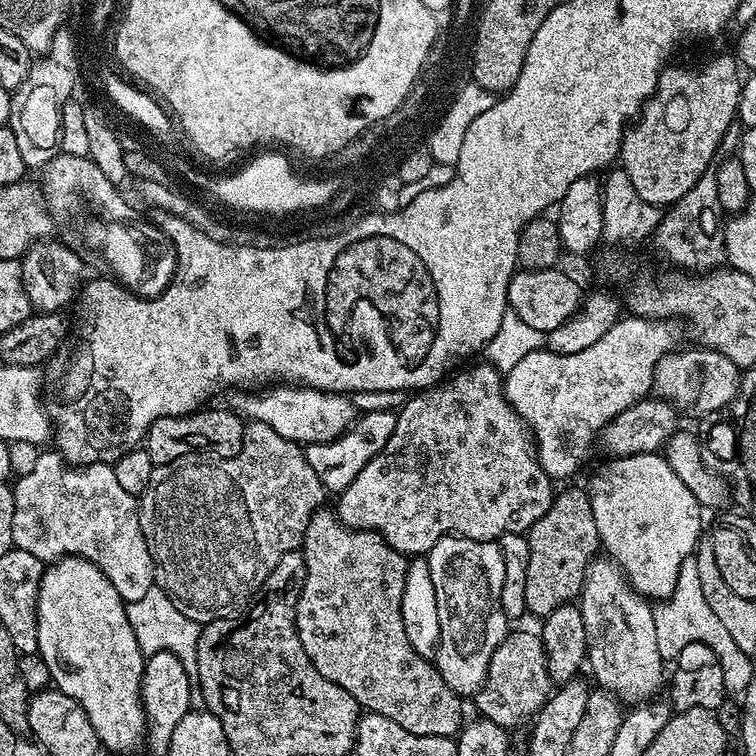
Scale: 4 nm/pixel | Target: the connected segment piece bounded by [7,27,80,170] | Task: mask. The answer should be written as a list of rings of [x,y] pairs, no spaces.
[[[67,27],[59,28],[54,34],[52,44],[33,63],[26,78],[11,93],[10,116],[7,127],[11,128],[14,138],[18,138],[18,150],[22,154],[25,169],[43,169],[45,164],[57,155],[60,143],[60,111],[65,102],[73,99],[76,79],[80,76],[80,60],[72,45],[72,36]]]

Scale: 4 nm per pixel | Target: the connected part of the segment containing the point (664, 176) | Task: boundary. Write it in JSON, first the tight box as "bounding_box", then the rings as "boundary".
{"bounding_box":[618,56,742,206],"boundary":[[[716,56],[701,68],[665,67],[660,73],[654,94],[644,103],[640,115],[624,129],[618,164],[626,170],[626,174],[630,174],[630,182],[634,182],[634,190],[638,190],[638,198],[642,198],[642,202],[657,206],[677,204],[682,194],[688,193],[690,186],[694,186],[694,182],[698,182],[698,178],[702,178],[702,174],[713,167],[722,138],[740,110],[742,80],[736,77],[738,64],[733,57],[732,60],[728,56]]]}

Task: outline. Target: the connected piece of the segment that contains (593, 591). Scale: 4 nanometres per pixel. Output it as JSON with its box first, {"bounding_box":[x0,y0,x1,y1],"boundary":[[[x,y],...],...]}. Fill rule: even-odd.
{"bounding_box":[578,556,664,706],"boundary":[[[598,556],[588,564],[578,607],[585,623],[586,662],[597,685],[630,706],[653,699],[659,693],[664,667],[655,637],[653,607],[632,588],[611,557]]]}

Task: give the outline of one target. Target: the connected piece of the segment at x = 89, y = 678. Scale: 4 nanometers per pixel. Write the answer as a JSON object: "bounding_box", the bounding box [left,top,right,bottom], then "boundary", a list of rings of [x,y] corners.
{"bounding_box":[38,556,146,752],"boundary":[[[66,556],[49,563],[42,574],[38,590],[38,655],[46,662],[52,684],[70,694],[86,710],[90,726],[98,734],[101,745],[112,752],[132,752],[146,740],[144,707],[140,697],[140,683],[144,673],[145,656],[134,638],[128,609],[118,590],[110,586],[110,578],[81,556]]]}

